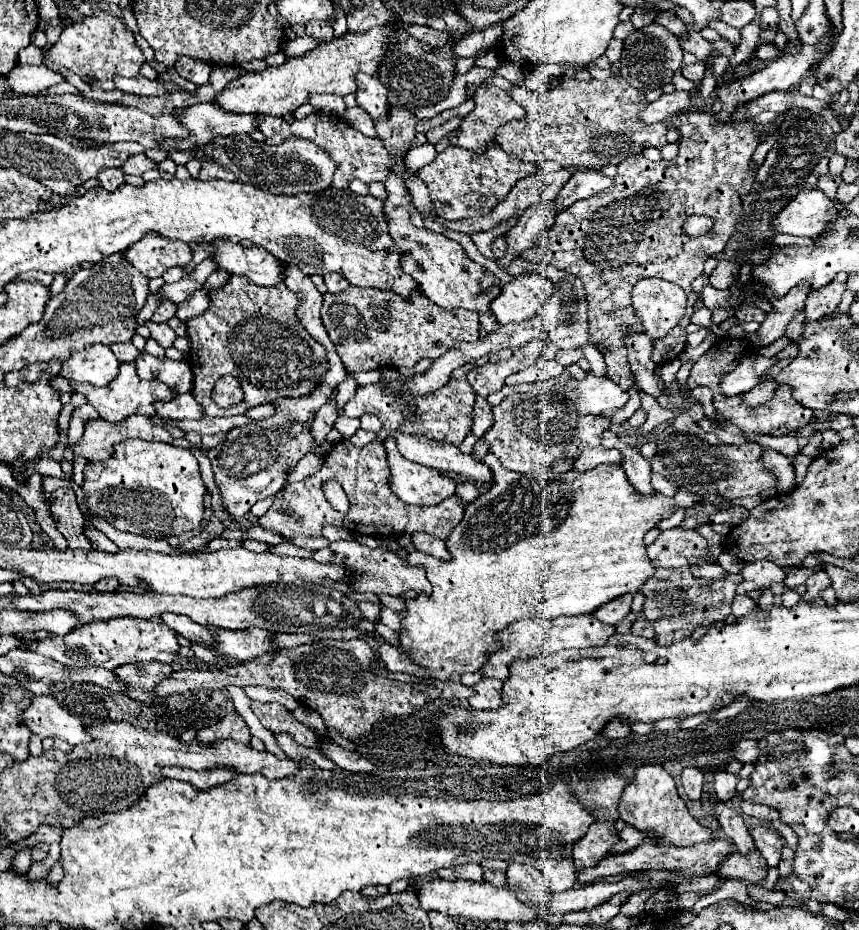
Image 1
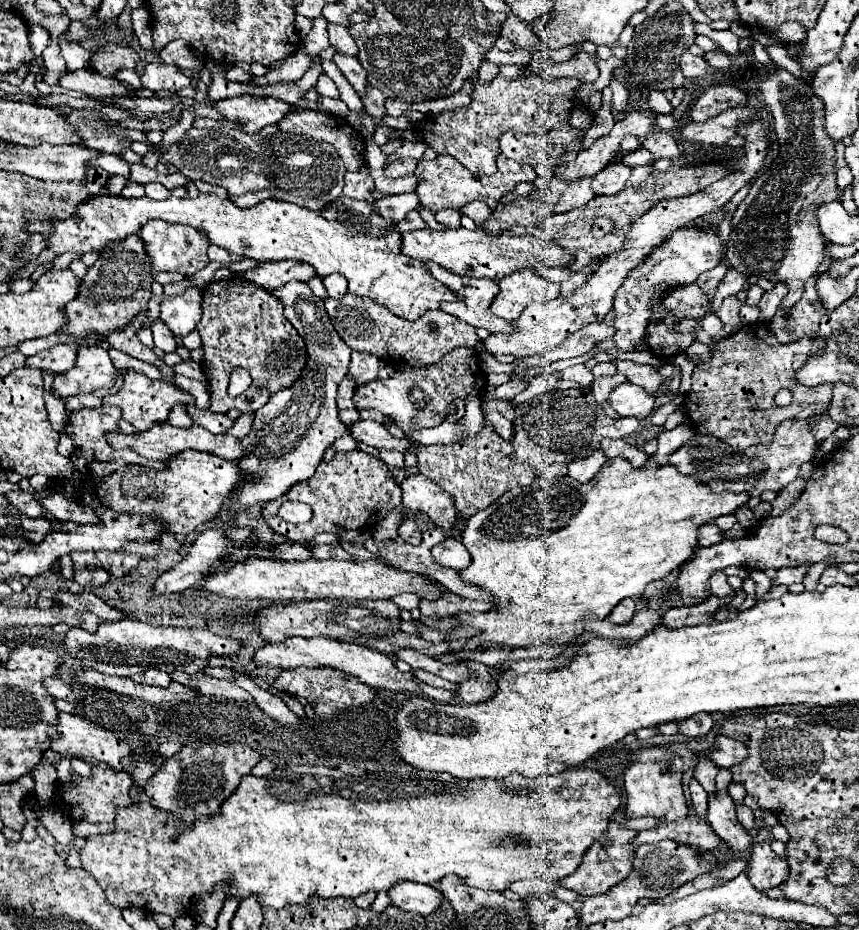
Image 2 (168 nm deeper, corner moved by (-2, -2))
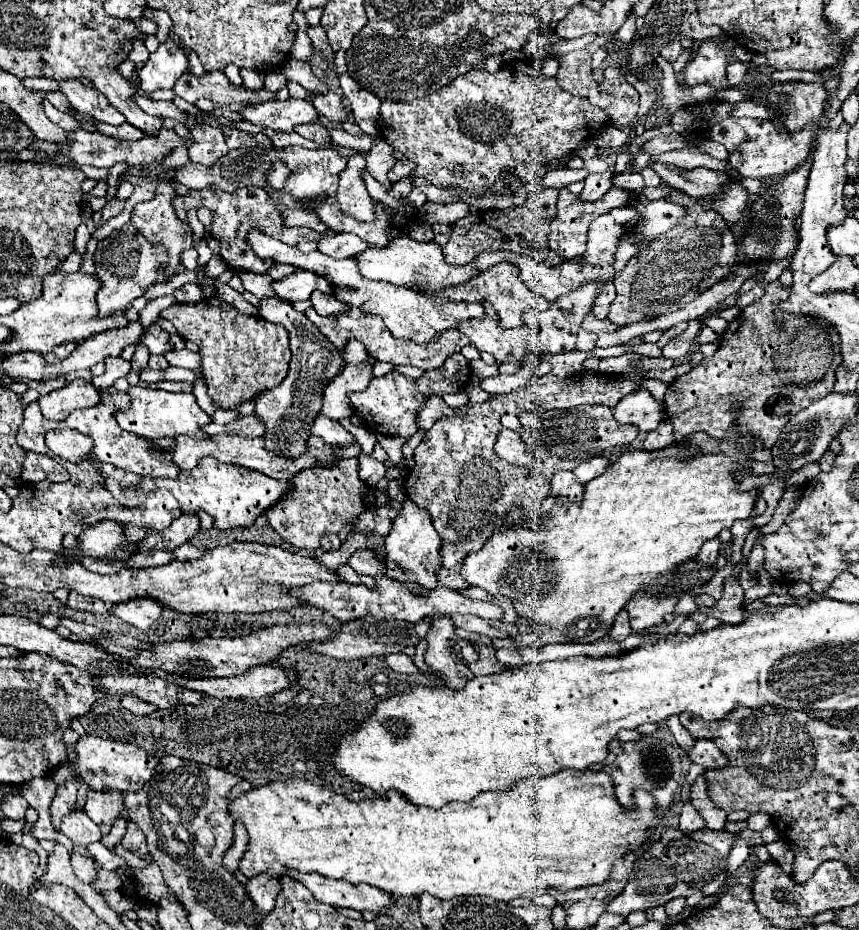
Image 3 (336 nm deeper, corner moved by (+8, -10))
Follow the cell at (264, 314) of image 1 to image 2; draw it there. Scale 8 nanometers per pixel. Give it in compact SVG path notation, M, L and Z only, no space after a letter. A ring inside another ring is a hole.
M229 278L229 280L219 280L219 282L211 282L203 288L203 300L201 300L201 320L195 326L195 330L201 334L203 340L203 372L207 376L209 382L209 392L211 392L211 410L213 412L221 412L225 414L231 408L237 408L241 412L255 412L261 406L265 406L265 402L281 388L289 388L297 376L301 374L303 366L305 366L305 342L301 340L301 336L297 334L297 330L293 330L291 322L283 316L283 306L281 302L277 302L277 298L273 298L267 290L261 290L259 286L253 286L247 280L241 278ZM235 368L245 368L249 370L253 384L237 398L231 398L227 392L229 386L229 376Z

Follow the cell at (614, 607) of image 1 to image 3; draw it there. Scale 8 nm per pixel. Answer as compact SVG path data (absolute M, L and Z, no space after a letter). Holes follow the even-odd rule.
M621 610L617 616L615 616L615 622L611 626L611 632L609 632L617 642L623 642L627 636L629 636L629 622L627 622L627 612Z

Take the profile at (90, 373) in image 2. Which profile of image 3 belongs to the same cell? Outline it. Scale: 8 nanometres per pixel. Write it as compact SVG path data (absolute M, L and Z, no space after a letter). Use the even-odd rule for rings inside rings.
M85 378L67 382L61 390L39 398L41 412L47 420L63 420L77 408L91 408L101 402L101 392Z

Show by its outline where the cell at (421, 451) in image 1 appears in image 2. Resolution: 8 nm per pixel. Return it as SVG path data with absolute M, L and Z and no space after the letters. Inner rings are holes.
M357 420L353 424L347 426L347 430L351 432L351 436L367 446L375 446L379 450L399 450L399 452L407 452L407 450L415 450L415 444L409 440L399 440L393 438L383 424L373 422L373 420Z

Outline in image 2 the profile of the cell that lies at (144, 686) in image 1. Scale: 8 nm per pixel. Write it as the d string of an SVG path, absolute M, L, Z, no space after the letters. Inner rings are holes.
M147 670L145 674L139 674L137 678L133 678L135 682L139 684L149 684L149 686L161 686L161 688L167 688L171 684L171 678L169 674L161 672L161 670Z

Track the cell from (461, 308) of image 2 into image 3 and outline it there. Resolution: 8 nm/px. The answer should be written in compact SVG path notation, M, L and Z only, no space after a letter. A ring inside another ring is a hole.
M481 302L485 306L483 318L471 318L467 322L459 322L457 330L463 332L477 350L489 352L495 356L499 364L503 362L523 362L527 356L527 340L531 334L525 326L515 330L505 330L497 324L497 314L493 306L487 306L487 302Z

